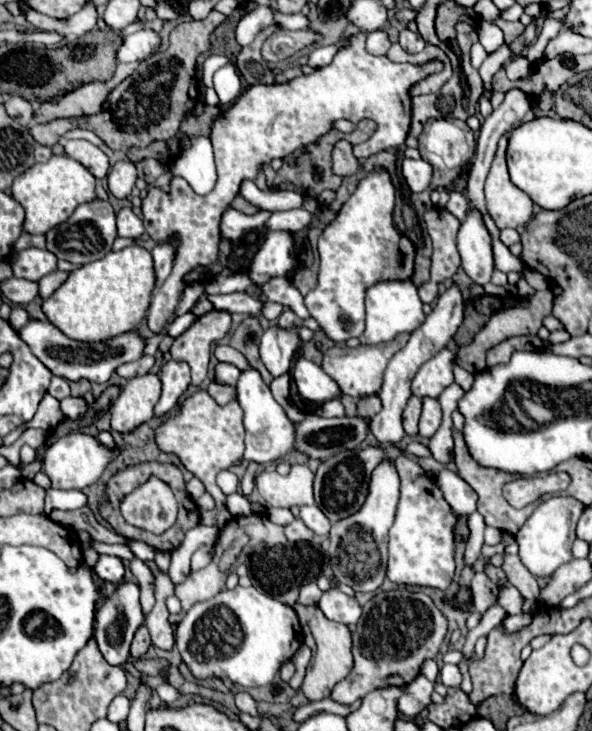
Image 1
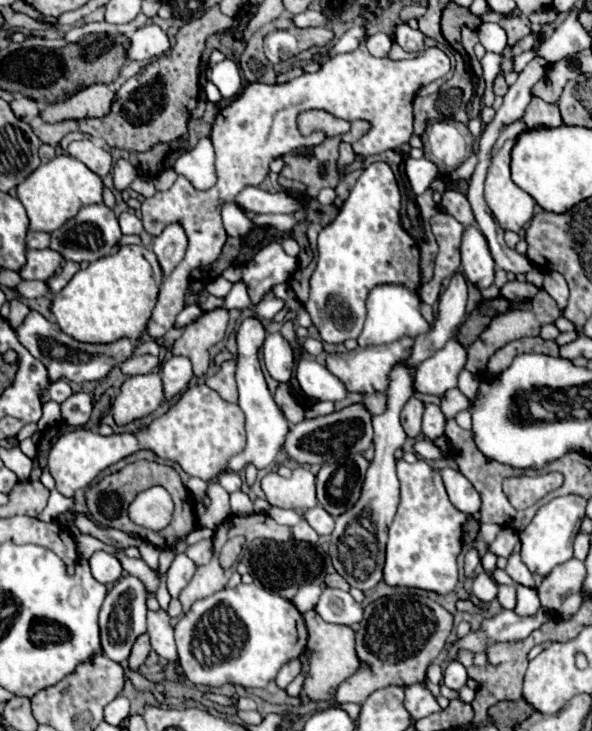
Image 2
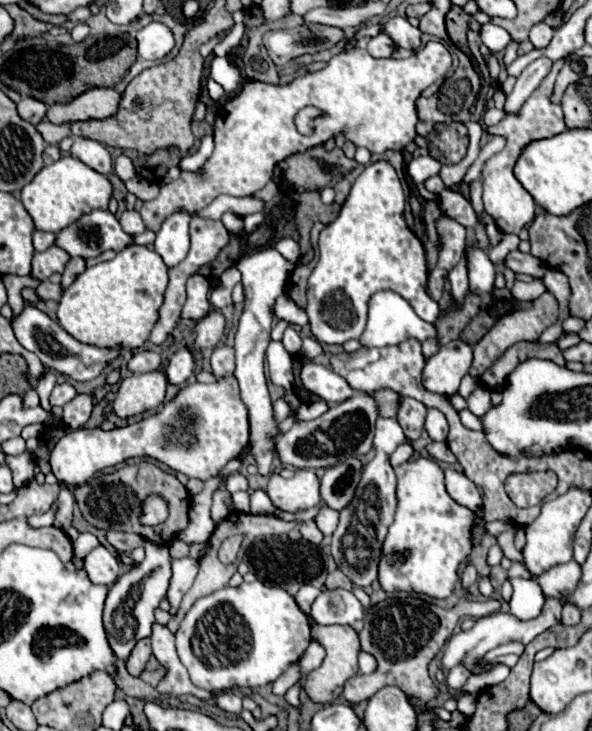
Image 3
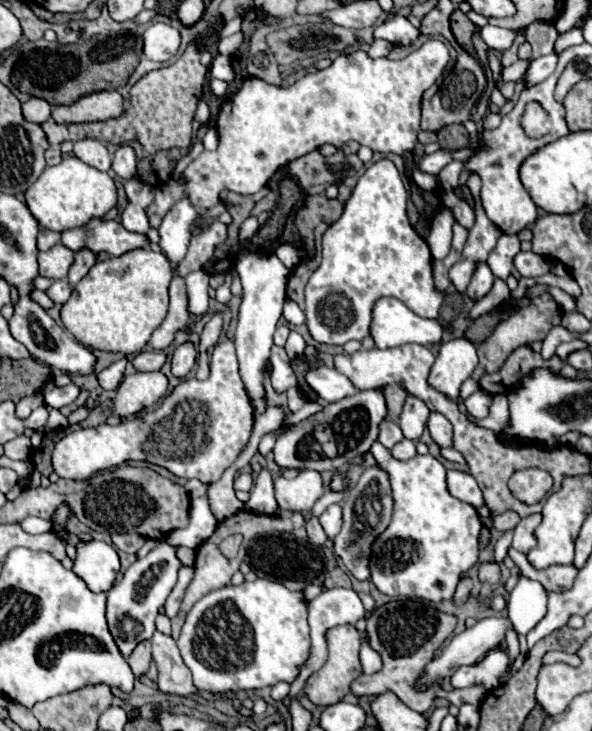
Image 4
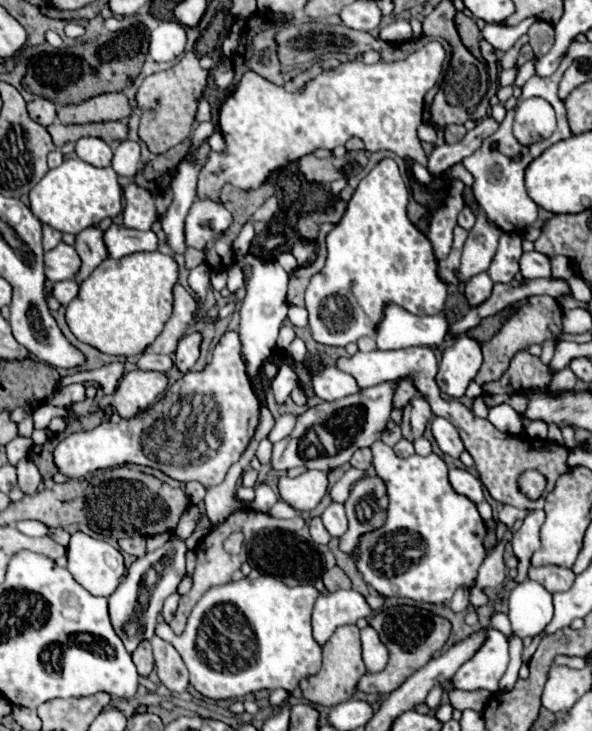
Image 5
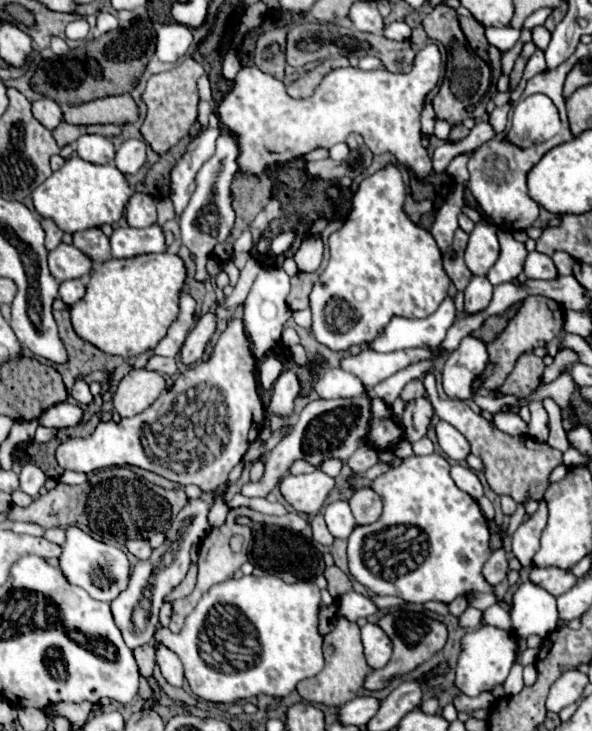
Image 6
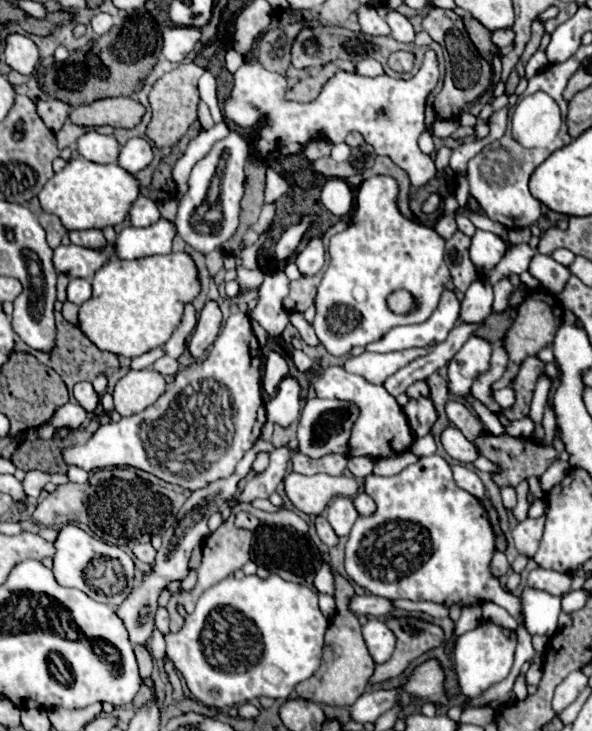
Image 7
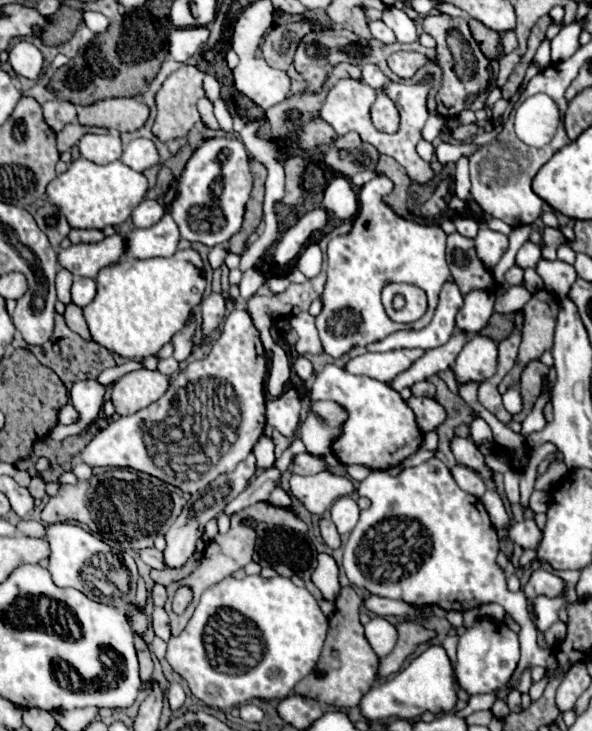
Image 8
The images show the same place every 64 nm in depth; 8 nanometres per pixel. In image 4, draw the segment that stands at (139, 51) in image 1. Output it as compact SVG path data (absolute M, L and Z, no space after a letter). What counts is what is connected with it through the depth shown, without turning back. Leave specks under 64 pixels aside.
M152 24L144 32L144 56L156 62L168 62L180 48L180 30L170 24Z

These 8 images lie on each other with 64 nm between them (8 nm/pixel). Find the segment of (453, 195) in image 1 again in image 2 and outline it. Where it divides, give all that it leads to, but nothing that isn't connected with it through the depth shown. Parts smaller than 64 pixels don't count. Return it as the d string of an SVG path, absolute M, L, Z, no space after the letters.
M446 190L442 194L442 202L440 202L440 208L454 216L462 226L472 226L476 222L476 218L472 216L472 206L468 204L468 198L456 190Z

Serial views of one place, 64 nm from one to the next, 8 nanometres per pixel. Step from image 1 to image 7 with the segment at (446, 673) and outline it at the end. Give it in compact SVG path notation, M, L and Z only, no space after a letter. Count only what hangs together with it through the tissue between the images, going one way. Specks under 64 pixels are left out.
M480 622L474 630L462 634L454 650L456 674L458 674L458 684L462 694L466 698L474 698L480 692L488 690L490 686L502 682L512 670L514 650L516 650L516 634L492 622Z

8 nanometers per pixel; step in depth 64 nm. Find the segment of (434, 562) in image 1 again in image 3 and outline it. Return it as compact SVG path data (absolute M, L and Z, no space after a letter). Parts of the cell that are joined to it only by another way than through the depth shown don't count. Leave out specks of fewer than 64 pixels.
M418 456L412 462L394 466L398 480L398 508L394 522L382 544L378 560L378 582L384 592L404 590L420 592L442 600L454 592L458 566L472 554L474 512L456 504L444 488L444 470L430 456Z

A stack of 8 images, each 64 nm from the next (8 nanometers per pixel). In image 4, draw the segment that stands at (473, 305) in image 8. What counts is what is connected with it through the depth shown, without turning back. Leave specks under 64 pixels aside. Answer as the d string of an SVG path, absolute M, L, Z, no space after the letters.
M480 264L476 268L472 280L470 280L470 286L468 286L466 294L468 294L470 300L480 300L480 298L484 298L490 292L492 284L494 284L494 276L492 276L488 264Z

